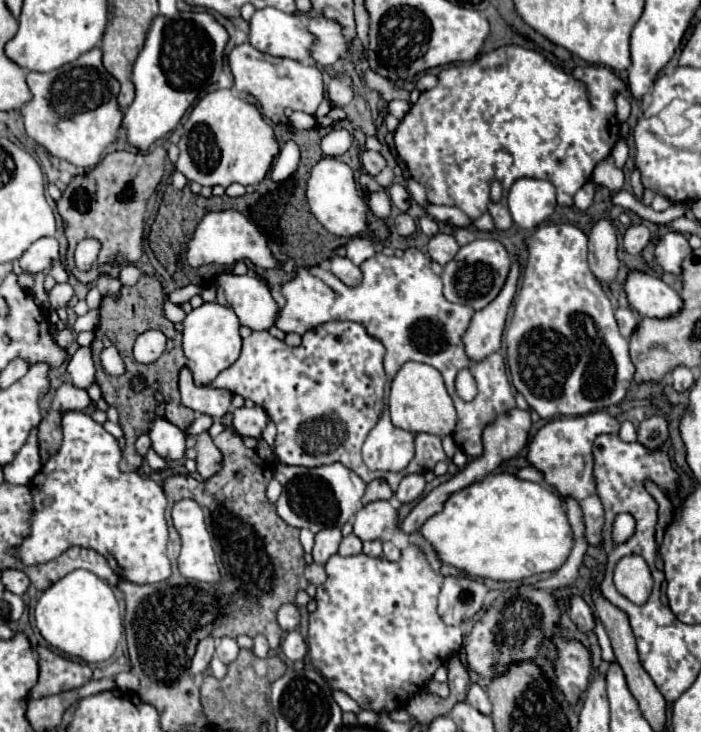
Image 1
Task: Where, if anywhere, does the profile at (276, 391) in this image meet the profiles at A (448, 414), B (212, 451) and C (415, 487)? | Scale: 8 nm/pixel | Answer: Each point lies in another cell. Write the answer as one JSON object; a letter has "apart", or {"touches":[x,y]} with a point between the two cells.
{"A":{"touches":[428,433]},"B":"apart","C":{"touches":[407,475]}}

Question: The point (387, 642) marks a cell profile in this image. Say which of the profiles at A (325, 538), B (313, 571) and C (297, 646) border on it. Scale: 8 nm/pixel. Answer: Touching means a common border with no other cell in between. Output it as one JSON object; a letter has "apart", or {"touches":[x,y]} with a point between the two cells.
{"A":{"touches":[330,557]},"B":{"touches":[326,576]},"C":{"touches":[307,649]}}

